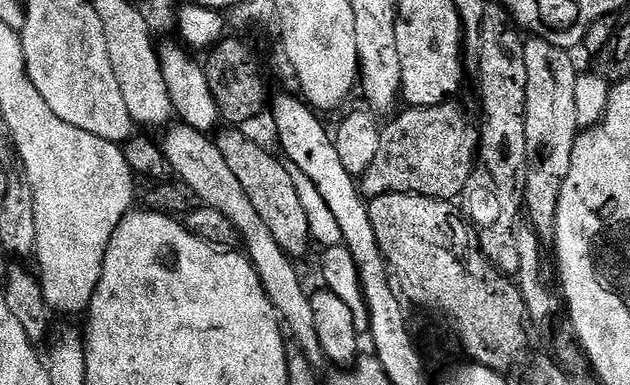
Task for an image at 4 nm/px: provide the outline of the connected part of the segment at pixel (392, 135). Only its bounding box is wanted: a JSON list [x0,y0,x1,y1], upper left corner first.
[362,102,481,201]

